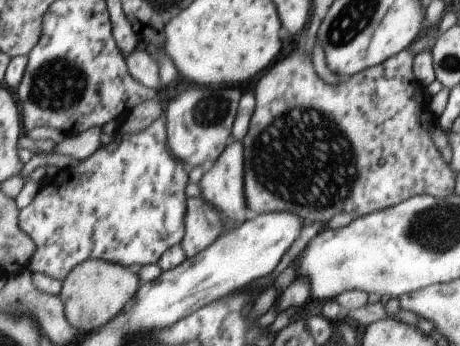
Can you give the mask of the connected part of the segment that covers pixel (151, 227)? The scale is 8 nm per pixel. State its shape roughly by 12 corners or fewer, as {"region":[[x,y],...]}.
{"region":[[164,118],[59,170],[20,214],[31,273],[139,269],[186,236]]}

